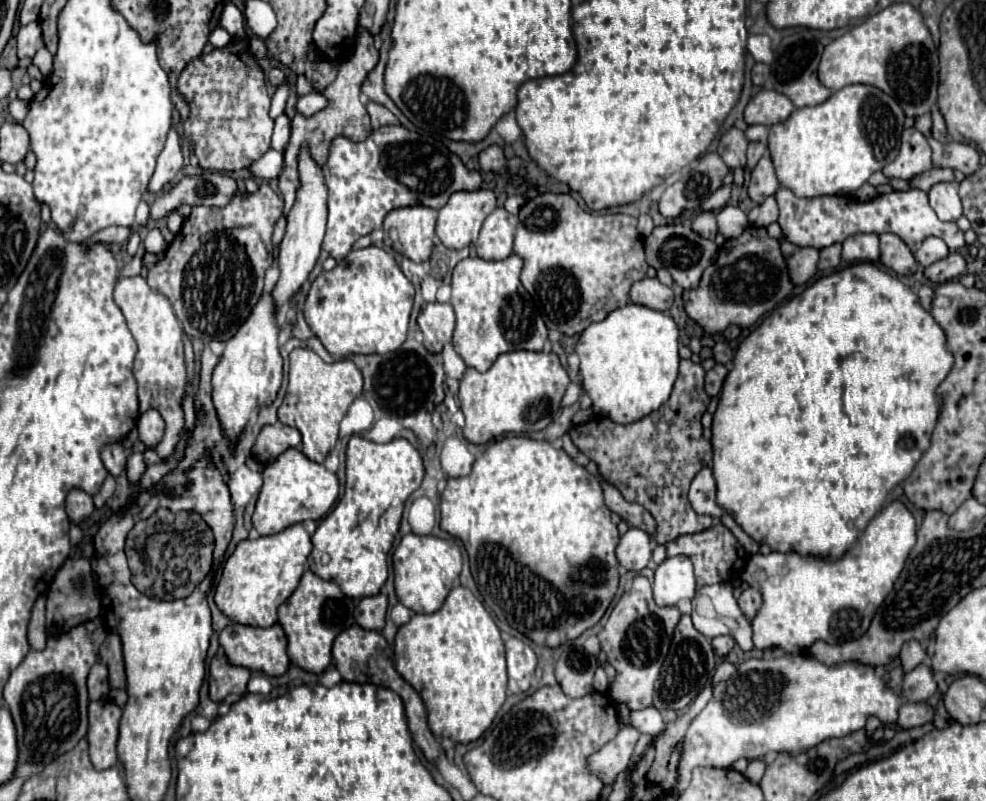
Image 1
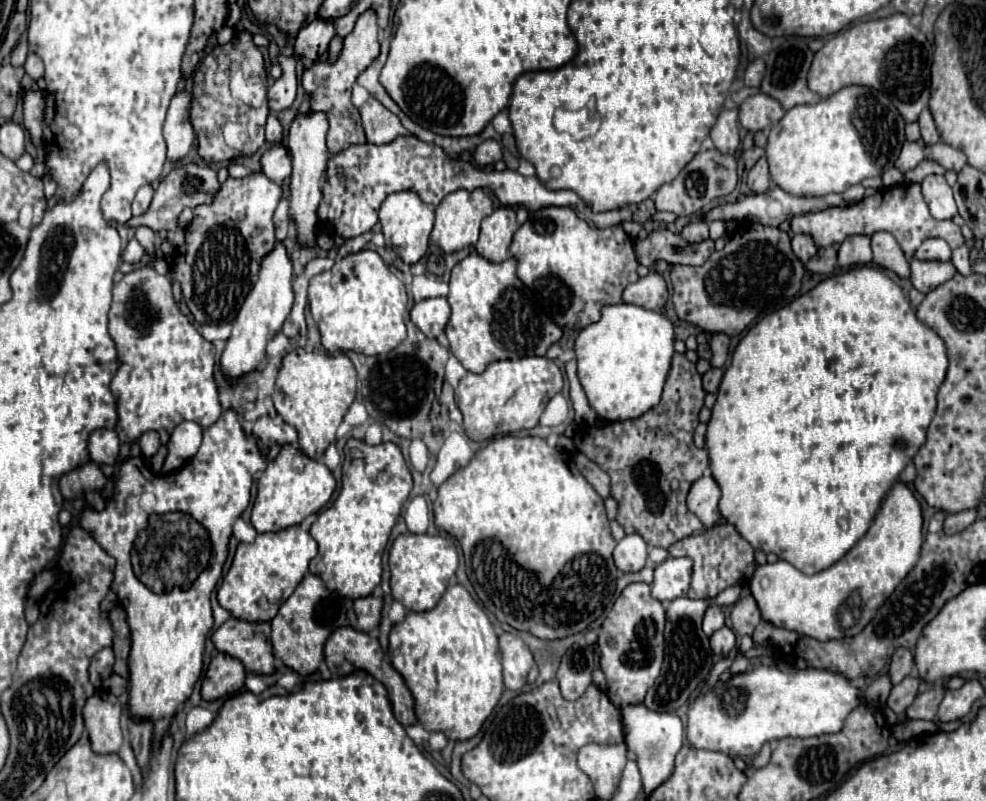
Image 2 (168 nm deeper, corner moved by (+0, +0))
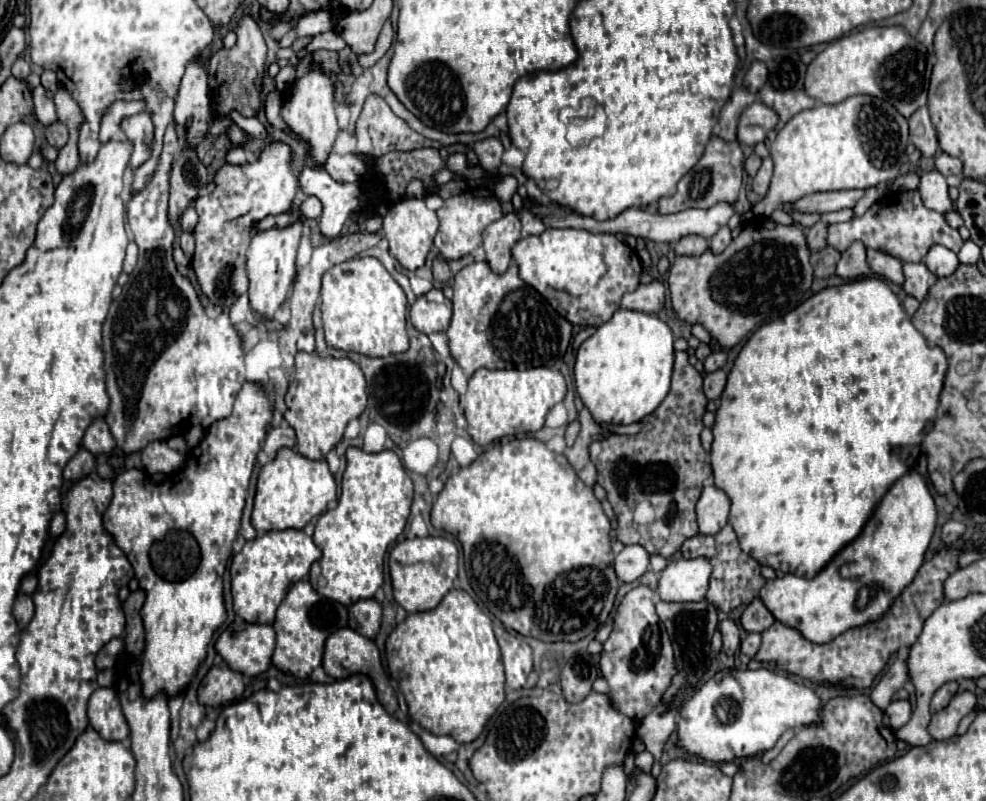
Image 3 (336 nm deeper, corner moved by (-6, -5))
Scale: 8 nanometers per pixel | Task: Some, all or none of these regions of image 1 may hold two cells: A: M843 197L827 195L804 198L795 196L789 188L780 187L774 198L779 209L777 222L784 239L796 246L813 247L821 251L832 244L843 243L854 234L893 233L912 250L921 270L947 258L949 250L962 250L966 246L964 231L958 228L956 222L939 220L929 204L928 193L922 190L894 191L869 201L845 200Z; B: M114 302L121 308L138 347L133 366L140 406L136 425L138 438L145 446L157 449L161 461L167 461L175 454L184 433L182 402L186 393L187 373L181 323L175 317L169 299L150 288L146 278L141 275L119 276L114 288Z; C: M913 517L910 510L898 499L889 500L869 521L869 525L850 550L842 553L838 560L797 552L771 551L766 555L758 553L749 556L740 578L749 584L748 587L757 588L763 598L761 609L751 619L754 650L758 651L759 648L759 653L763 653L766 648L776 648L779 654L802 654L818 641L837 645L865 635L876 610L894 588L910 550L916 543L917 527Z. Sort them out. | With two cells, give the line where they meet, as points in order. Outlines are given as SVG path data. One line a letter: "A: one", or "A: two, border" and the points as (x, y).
A: two, border (949, 249), (940, 237), (931, 235), (913, 252)
B: two, border (140, 413), (149, 407), (154, 407), (164, 421), (164, 432), (157, 448)
C: one

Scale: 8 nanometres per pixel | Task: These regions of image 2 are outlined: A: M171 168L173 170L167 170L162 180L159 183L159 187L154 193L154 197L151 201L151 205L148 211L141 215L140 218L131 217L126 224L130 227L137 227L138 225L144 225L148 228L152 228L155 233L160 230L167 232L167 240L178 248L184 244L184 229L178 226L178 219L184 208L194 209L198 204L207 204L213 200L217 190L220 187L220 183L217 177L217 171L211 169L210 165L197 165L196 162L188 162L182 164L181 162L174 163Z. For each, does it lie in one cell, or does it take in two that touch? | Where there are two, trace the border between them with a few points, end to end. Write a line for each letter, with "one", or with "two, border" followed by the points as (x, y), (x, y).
A: one

